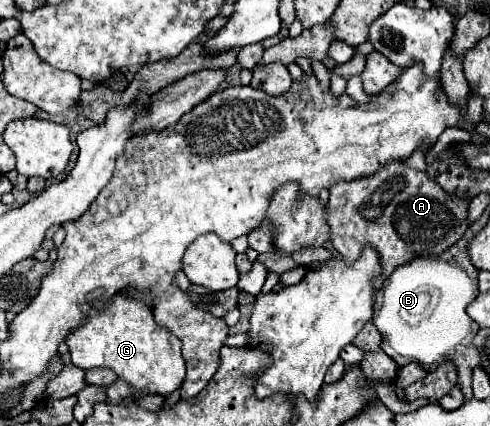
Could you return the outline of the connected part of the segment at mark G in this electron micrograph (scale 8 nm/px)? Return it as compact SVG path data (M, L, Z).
M115 295L103 311L95 311L89 305L81 307L87 315L87 323L73 329L67 335L67 347L75 367L87 371L93 367L113 369L119 379L133 385L137 391L161 393L169 397L185 379L185 361L181 357L179 339L163 325L155 323L151 309L137 299Z

